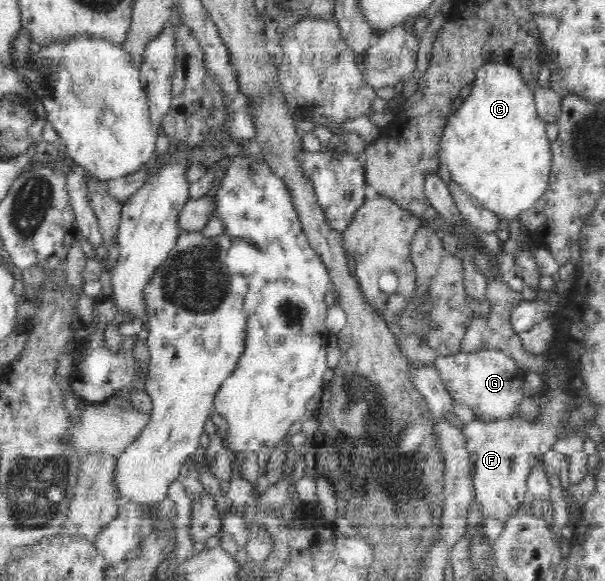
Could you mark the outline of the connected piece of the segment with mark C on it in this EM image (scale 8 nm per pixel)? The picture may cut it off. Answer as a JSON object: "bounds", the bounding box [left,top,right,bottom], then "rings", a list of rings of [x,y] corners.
{"bounds":[439,61,554,218],"rings":[[[487,61],[475,75],[470,94],[447,119],[439,143],[439,159],[451,173],[451,179],[462,186],[484,209],[500,218],[518,217],[533,207],[546,191],[554,157],[546,126],[535,108],[533,91],[524,83],[518,68],[510,64]]]}

